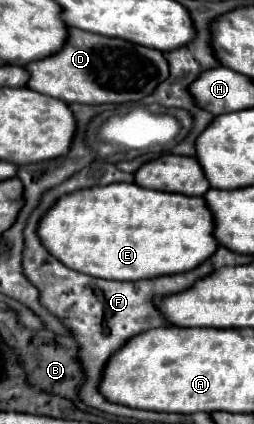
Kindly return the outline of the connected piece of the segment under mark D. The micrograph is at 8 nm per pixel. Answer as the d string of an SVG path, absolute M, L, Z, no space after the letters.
M69 29L65 45L57 53L49 55L49 59L51 61L31 61L25 65L25 71L29 73L27 87L65 103L101 105L141 101L169 75L169 67L161 51L81 29Z

